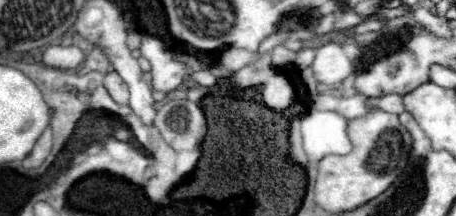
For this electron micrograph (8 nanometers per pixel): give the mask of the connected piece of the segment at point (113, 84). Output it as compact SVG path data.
M117 72L105 74L105 88L107 88L107 92L111 94L111 98L117 104L127 104L129 102L129 88L127 88L127 84L121 80L121 76Z

